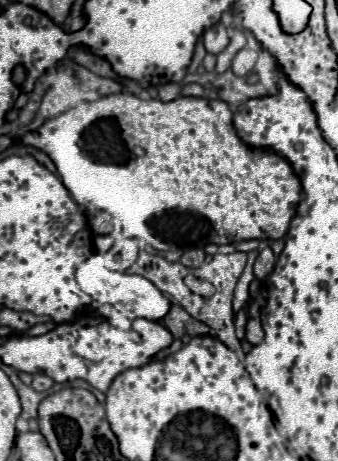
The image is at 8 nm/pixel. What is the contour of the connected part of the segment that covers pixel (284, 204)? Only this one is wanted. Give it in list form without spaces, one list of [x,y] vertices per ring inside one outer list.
[[[120,92],[120,94],[112,94],[112,96],[104,96],[96,102],[80,102],[78,106],[46,120],[38,130],[34,132],[26,132],[22,134],[22,144],[30,144],[40,148],[42,152],[46,152],[56,168],[58,174],[64,180],[64,186],[68,188],[68,192],[72,192],[72,198],[76,200],[76,204],[84,206],[88,216],[106,212],[110,214],[118,224],[120,224],[120,232],[128,238],[138,238],[148,242],[154,250],[176,250],[176,248],[192,248],[192,244],[196,248],[204,248],[206,244],[230,244],[230,242],[242,242],[242,240],[280,240],[286,236],[290,220],[296,214],[296,208],[300,204],[302,198],[302,184],[300,180],[294,176],[290,164],[280,158],[278,154],[266,152],[266,150],[254,150],[248,148],[246,144],[242,144],[242,140],[238,138],[234,124],[232,124],[232,112],[228,110],[226,102],[220,100],[206,100],[206,98],[176,98],[172,102],[160,102],[160,100],[140,100],[134,94],[128,92]]]

